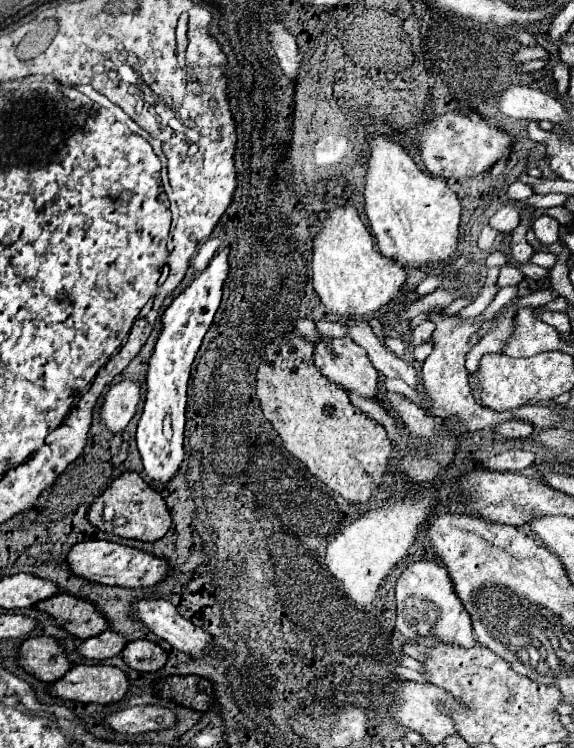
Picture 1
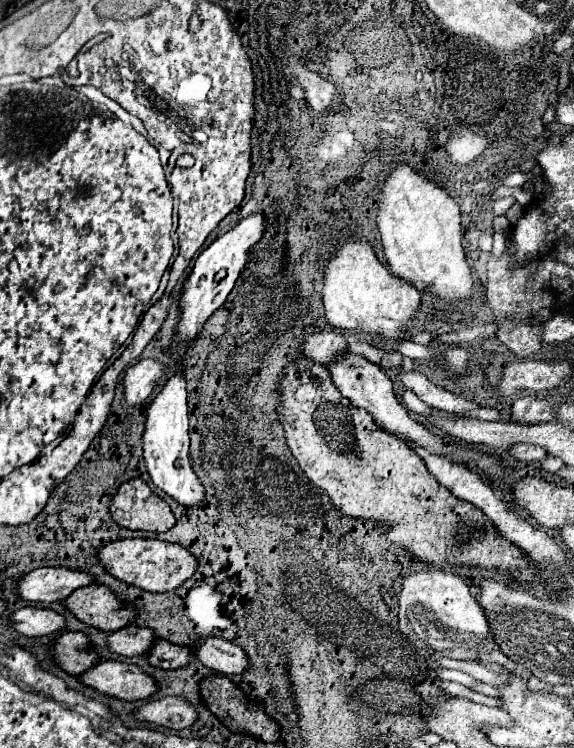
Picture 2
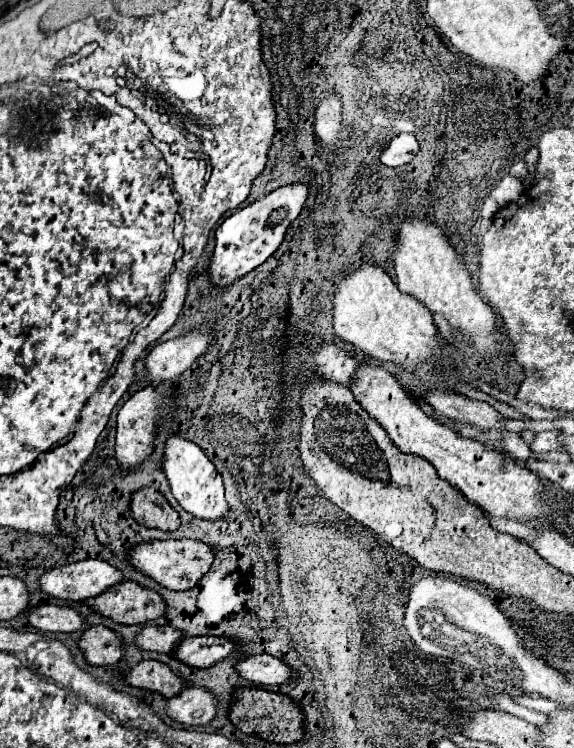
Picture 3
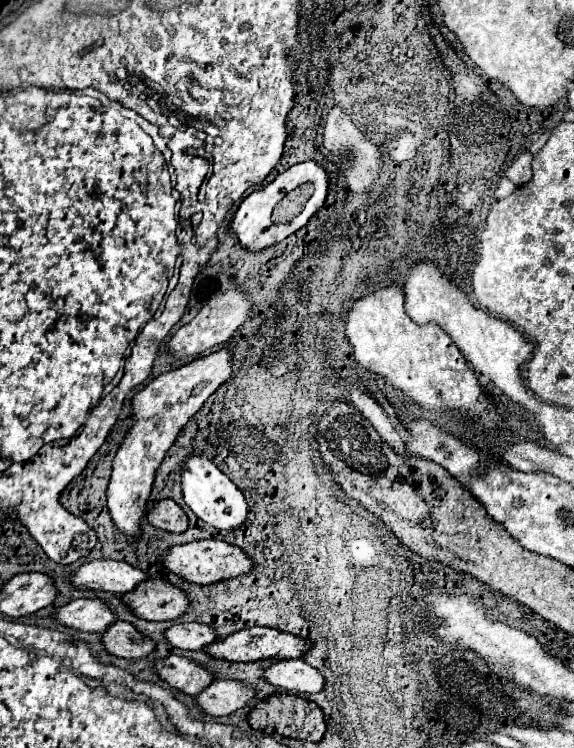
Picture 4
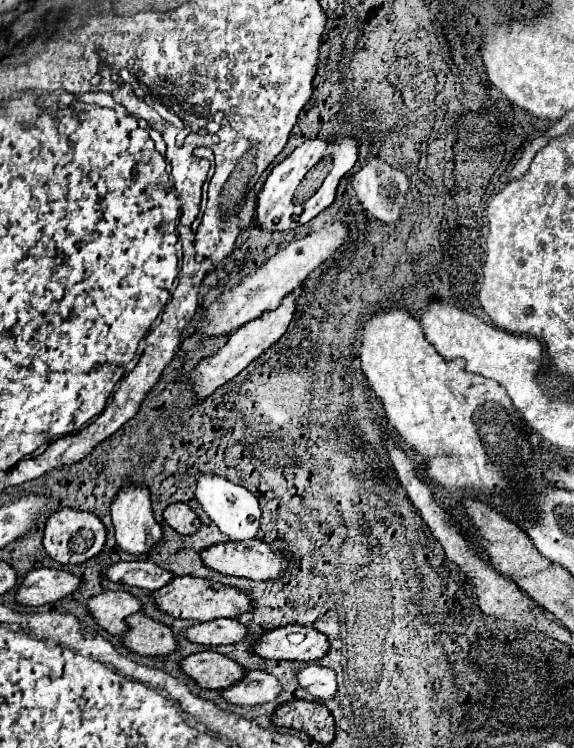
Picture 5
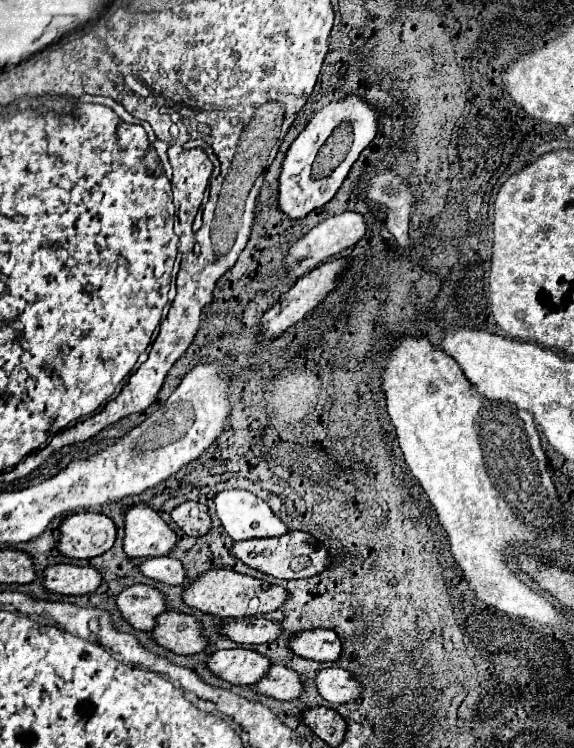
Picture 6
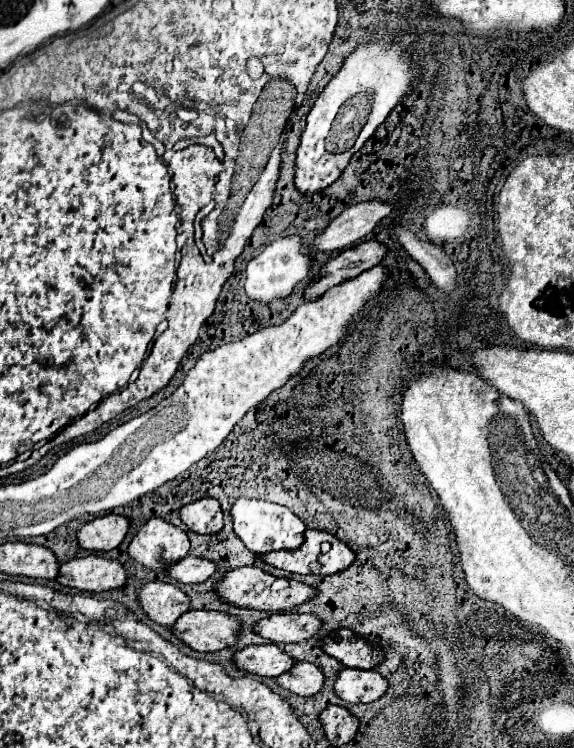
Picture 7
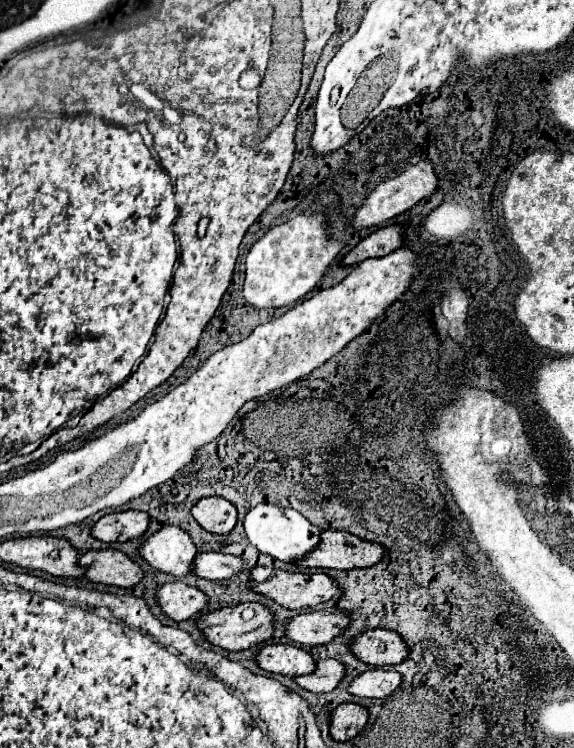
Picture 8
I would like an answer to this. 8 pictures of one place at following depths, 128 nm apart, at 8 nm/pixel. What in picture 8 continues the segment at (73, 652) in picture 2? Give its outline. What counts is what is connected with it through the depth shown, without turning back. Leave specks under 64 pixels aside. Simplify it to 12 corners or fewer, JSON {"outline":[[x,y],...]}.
{"outline":[[258,602],[202,614],[212,646],[246,650],[272,636],[274,614]]}

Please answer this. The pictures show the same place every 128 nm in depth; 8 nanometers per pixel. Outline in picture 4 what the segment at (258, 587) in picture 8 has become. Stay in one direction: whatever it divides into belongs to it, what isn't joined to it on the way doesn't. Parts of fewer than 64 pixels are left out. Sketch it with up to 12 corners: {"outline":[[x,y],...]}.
{"outline":[[142,580],[122,602],[144,620],[174,620],[188,608],[184,592]]}

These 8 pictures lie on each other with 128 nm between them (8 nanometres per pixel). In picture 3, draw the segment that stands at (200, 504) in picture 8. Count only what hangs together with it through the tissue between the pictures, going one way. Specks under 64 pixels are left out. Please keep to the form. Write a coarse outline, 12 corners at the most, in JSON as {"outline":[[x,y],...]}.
{"outline":[[154,488],[130,496],[130,514],[146,528],[176,530],[176,510]]}

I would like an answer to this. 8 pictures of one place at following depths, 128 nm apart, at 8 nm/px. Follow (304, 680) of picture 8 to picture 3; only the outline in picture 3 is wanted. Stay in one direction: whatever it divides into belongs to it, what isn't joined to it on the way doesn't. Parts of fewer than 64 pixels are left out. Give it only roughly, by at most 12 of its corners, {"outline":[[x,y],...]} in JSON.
{"outline":[[186,688],[166,702],[166,714],[184,726],[216,716],[206,688]]}

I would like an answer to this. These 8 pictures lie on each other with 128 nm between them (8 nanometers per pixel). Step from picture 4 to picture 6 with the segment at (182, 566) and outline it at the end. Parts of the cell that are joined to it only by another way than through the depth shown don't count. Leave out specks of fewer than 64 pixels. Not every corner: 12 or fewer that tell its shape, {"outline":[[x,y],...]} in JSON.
{"outline":[[304,532],[234,542],[230,554],[282,580],[330,564]]}

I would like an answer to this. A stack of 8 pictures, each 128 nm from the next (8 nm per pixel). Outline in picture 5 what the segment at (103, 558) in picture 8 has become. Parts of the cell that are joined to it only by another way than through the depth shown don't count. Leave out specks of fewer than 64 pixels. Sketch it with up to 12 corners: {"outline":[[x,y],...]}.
{"outline":[[30,570],[16,602],[44,606],[72,594],[80,580],[64,570]]}

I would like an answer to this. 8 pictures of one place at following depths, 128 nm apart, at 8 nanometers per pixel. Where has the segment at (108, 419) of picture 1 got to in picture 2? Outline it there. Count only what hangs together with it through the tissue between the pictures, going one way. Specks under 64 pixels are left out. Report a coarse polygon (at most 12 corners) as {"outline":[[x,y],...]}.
{"outline":[[156,360],[124,374],[124,408],[142,404],[164,376]]}

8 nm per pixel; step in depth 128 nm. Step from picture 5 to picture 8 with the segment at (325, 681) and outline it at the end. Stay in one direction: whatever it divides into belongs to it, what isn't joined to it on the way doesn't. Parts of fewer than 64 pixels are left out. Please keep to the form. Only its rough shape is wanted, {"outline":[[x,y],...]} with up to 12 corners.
{"outline":[[394,670],[358,674],[348,692],[360,698],[386,698],[400,686]]}

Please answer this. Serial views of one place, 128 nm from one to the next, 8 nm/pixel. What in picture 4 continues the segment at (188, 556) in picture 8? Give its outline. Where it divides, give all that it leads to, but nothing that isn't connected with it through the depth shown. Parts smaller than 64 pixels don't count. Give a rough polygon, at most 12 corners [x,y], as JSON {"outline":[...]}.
{"outline":[[232,348],[160,374],[132,398],[108,508],[134,536],[184,424],[230,378]]}

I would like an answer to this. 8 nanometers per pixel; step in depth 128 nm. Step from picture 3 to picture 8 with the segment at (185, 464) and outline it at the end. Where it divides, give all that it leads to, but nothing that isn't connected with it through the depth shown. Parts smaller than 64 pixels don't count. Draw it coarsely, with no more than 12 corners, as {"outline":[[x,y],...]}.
{"outline":[[258,504],[244,516],[252,546],[292,562],[320,542],[300,512]]}

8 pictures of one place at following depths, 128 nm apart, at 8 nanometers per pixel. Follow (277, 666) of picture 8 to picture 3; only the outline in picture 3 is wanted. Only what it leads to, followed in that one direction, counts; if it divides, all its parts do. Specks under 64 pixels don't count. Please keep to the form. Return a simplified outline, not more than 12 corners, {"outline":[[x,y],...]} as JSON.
{"outline":[[144,660],[124,674],[134,688],[164,698],[184,688],[164,664]]}

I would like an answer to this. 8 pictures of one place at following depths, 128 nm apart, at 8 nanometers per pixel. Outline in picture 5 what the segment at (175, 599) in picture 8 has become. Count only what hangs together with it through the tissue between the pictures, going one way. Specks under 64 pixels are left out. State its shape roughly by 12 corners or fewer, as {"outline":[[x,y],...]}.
{"outline":[[122,590],[88,600],[88,614],[108,634],[128,630],[140,602]]}

